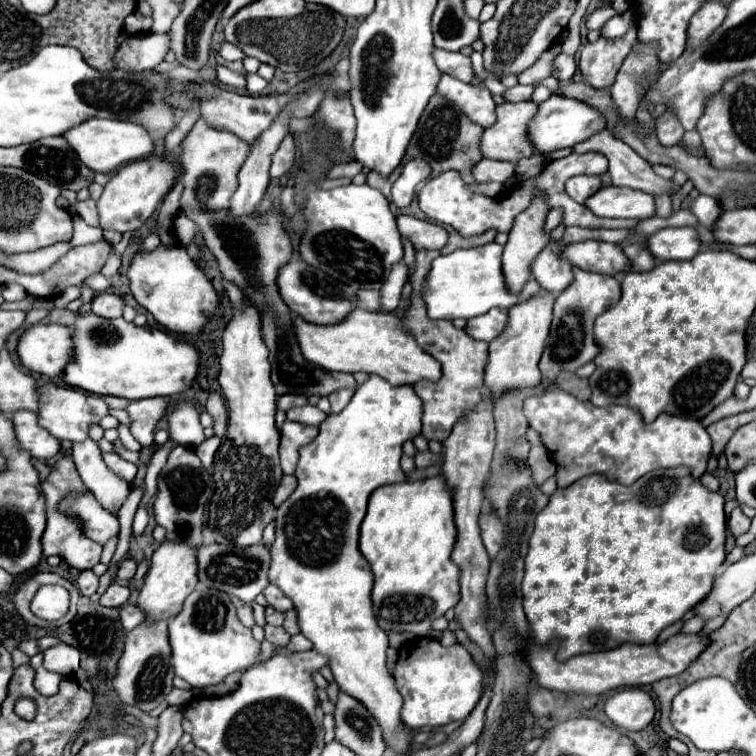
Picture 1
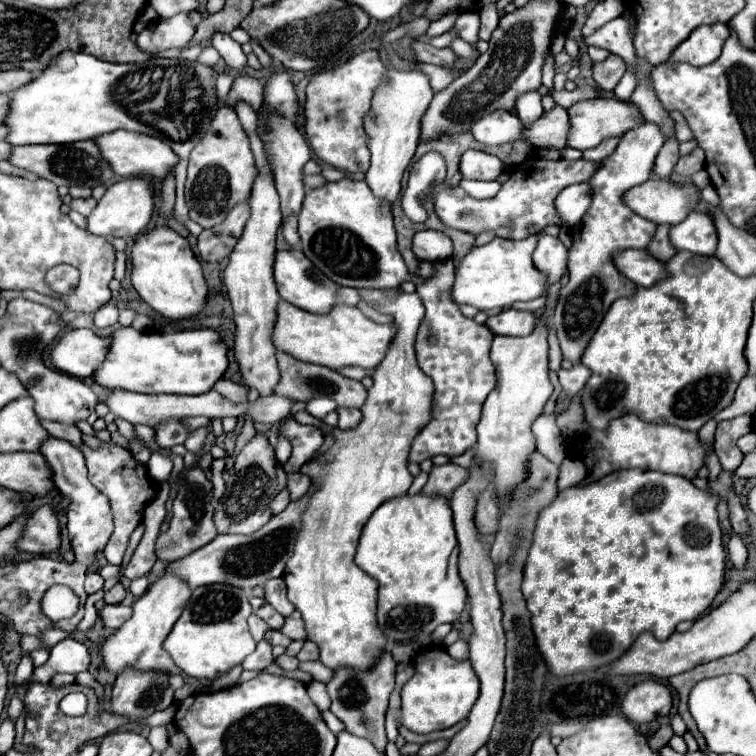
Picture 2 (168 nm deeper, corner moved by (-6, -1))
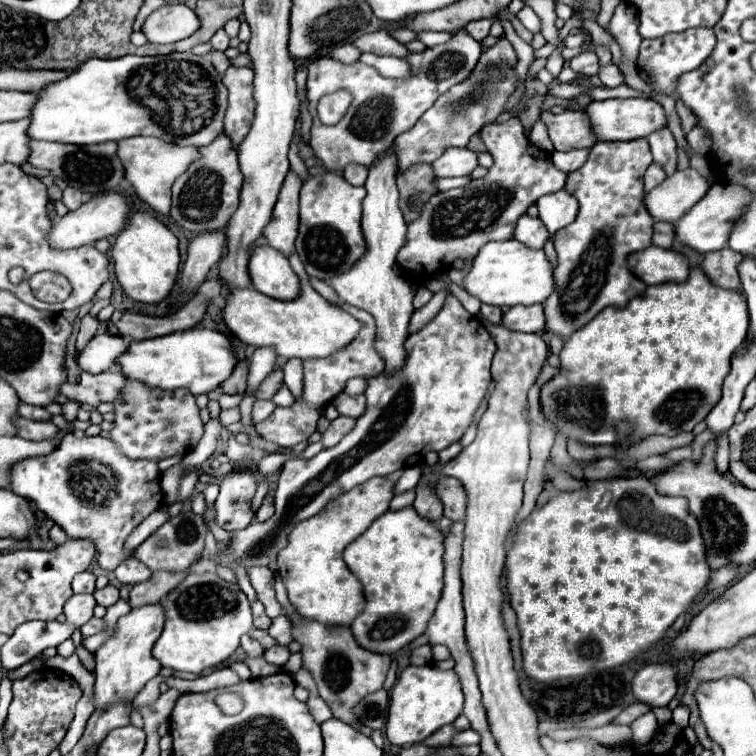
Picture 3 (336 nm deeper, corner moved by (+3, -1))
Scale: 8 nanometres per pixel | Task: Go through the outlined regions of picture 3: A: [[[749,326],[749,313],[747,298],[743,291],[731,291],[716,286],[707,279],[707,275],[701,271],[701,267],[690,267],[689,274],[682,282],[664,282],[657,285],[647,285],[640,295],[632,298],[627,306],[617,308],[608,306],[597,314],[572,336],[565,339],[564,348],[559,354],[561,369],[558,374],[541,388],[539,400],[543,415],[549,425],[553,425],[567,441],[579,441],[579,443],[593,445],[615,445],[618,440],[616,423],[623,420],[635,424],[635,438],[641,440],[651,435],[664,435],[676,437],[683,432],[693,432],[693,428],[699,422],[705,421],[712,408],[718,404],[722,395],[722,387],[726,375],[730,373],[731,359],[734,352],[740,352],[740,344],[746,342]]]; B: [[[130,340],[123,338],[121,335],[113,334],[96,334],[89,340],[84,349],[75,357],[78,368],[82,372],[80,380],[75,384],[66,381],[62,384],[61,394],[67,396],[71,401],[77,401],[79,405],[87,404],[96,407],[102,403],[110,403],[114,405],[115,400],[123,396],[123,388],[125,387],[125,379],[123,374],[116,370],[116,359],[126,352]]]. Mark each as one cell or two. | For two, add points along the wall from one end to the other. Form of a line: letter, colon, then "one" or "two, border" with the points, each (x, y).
A: one
B: two, border (115, 370), (107, 370), (95, 374), (92, 372), (82, 373)

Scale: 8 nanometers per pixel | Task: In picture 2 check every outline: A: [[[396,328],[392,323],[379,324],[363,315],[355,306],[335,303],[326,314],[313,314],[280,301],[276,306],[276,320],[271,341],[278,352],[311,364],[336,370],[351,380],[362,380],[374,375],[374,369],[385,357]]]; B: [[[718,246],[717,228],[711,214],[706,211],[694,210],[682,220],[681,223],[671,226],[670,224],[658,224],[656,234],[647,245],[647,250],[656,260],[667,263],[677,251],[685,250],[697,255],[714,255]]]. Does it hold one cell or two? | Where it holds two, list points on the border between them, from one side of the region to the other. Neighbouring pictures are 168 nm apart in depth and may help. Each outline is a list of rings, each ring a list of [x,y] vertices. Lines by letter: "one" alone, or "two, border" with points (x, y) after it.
A: two, border (335, 369), (346, 365), (371, 367), (373, 369)
B: two, border (671, 226), (668, 237), (670, 243), (678, 250)

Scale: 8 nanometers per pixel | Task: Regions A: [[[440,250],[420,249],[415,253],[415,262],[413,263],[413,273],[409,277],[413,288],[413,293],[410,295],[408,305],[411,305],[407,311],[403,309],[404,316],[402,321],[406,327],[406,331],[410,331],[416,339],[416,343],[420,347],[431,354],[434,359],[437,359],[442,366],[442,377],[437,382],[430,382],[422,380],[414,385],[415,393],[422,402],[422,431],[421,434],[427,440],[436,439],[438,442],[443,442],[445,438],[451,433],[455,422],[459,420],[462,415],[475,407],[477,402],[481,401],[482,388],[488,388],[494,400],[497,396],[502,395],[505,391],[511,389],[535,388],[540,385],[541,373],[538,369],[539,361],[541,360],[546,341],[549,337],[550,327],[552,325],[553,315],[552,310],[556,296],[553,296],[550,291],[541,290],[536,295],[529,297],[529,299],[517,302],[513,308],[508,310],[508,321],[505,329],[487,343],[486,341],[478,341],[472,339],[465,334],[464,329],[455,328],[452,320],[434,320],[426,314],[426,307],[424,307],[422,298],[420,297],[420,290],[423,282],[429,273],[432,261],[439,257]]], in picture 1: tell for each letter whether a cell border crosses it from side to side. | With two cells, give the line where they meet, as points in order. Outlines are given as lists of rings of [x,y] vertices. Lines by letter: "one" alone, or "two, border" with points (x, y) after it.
A: two, border (488, 343), (487, 357), (483, 369), (483, 384), (485, 386)

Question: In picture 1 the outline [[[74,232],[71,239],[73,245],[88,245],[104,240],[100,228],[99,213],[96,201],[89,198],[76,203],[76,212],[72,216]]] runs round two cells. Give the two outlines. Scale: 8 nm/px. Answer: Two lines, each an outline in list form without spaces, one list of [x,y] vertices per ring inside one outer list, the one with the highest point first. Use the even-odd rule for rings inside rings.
[[[93,199],[79,200],[78,203],[76,203],[75,213],[81,217],[85,224],[92,227],[100,227],[96,201]]]
[[[73,213],[72,216],[74,232],[71,239],[73,245],[88,245],[104,240],[103,231],[100,227],[92,227],[84,223],[78,214]]]

